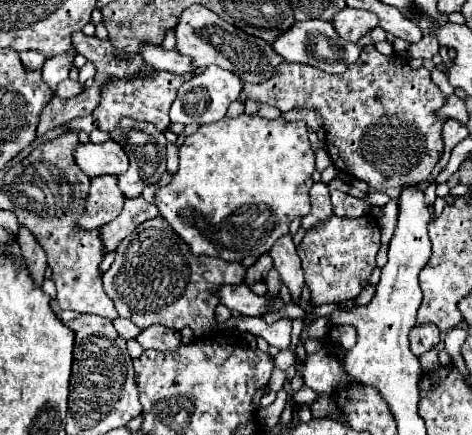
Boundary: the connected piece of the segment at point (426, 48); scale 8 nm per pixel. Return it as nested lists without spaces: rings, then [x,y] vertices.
[[[424,36],[418,44],[412,44],[406,54],[408,54],[410,60],[412,60],[412,58],[431,59],[438,54],[439,50],[440,46],[438,46],[438,42],[434,40],[434,36]]]

